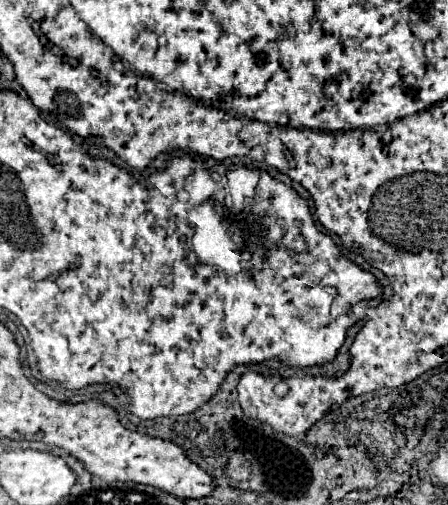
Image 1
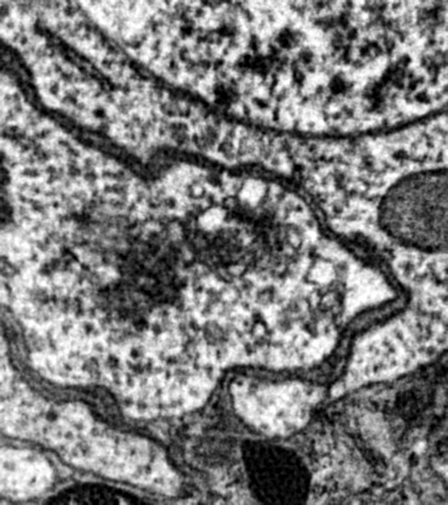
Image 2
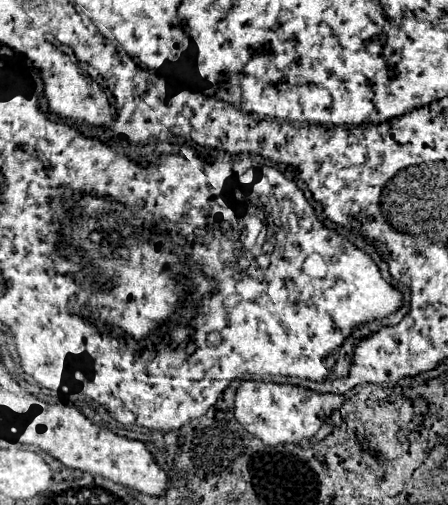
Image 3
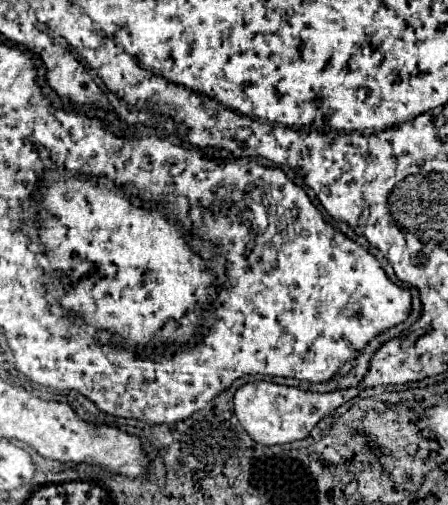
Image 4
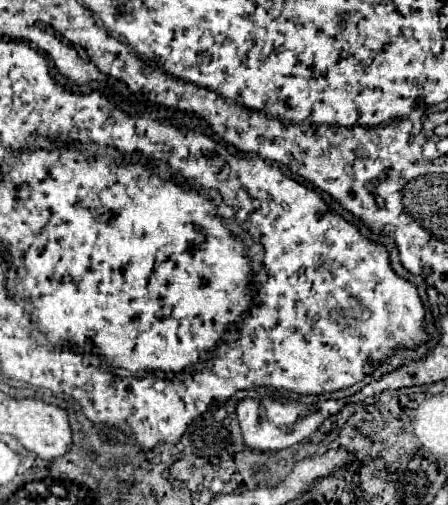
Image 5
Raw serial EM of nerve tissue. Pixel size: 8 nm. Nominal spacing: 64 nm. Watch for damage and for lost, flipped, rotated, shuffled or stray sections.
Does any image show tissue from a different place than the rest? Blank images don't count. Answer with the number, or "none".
none

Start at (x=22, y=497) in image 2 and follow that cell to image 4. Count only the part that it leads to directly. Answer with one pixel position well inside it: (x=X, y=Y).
(x=0, y=465)

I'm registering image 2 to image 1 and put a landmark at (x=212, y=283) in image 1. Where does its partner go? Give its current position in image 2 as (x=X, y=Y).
(x=204, y=281)

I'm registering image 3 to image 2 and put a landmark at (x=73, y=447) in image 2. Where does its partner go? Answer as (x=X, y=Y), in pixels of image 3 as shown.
(x=77, y=450)

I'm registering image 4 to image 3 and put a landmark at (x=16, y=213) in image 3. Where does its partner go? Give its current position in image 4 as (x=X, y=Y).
(x=16, y=206)

